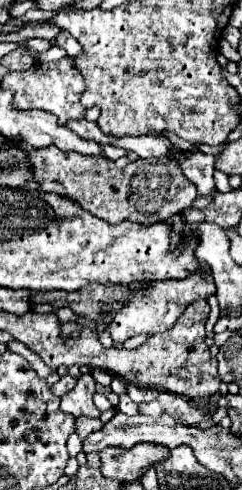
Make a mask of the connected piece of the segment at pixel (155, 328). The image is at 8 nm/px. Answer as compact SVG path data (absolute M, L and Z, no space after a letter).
M201 262L201 270L195 270L191 276L183 280L165 280L165 282L153 282L145 284L141 290L133 292L125 306L119 312L105 314L105 330L109 330L113 342L123 344L127 338L133 338L137 334L161 334L177 322L177 318L183 314L183 310L193 304L195 300L203 298L207 300L209 296L215 294L215 282L211 276L211 270L205 262Z

